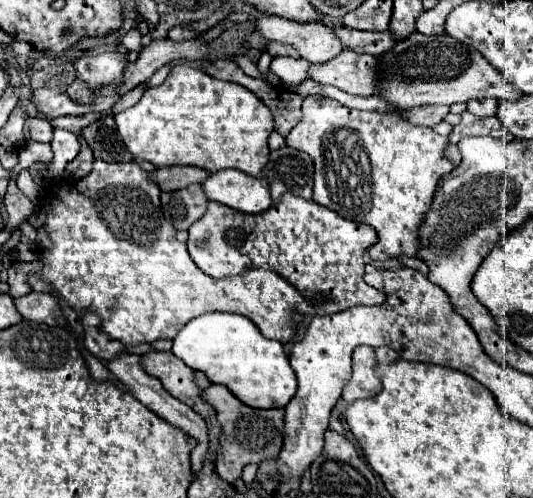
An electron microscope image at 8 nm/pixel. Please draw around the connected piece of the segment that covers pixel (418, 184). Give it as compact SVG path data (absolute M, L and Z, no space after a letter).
M322 95L306 97L302 103L302 113L302 123L298 123L298 127L290 131L290 135L286 137L286 145L304 151L312 157L316 165L314 201L336 211L348 221L374 227L388 257L418 257L418 231L424 221L424 215L430 209L440 177L454 169L454 165L448 159L442 159L442 151L446 149L448 137L436 135L430 127L408 125L400 117L400 113L380 115L372 111L348 109L338 101Z

